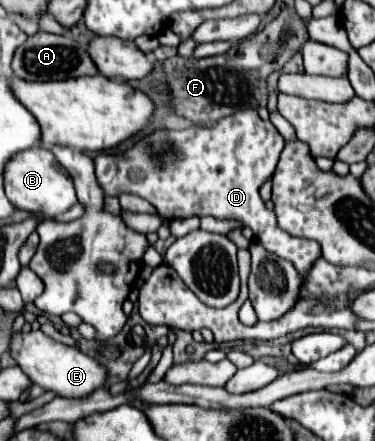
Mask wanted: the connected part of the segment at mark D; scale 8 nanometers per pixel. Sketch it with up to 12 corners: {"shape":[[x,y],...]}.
{"shape":[[257,111],[97,155],[107,197],[239,221],[305,275],[319,243],[259,195],[283,137]]}

